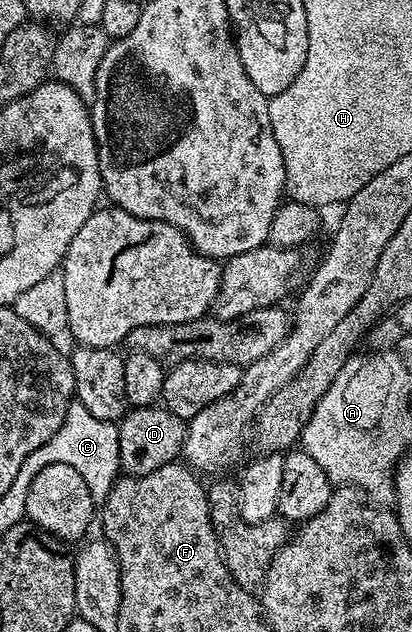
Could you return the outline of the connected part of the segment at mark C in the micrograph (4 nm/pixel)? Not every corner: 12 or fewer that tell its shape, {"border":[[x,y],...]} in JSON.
{"border":[[77,400],[36,471],[75,468],[96,504],[117,482],[119,434]]}

